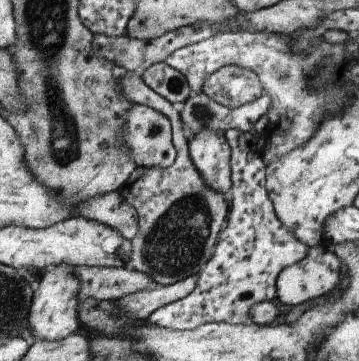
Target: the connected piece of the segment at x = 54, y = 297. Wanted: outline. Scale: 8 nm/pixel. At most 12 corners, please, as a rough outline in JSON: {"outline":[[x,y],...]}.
{"outline":[[50,265],[33,292],[28,328],[59,341],[81,328],[79,278]]}

